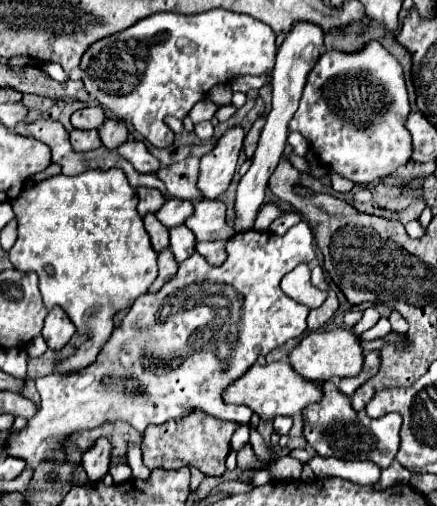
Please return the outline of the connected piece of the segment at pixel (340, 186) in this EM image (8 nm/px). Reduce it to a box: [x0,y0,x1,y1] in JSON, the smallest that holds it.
[330,173,354,193]

